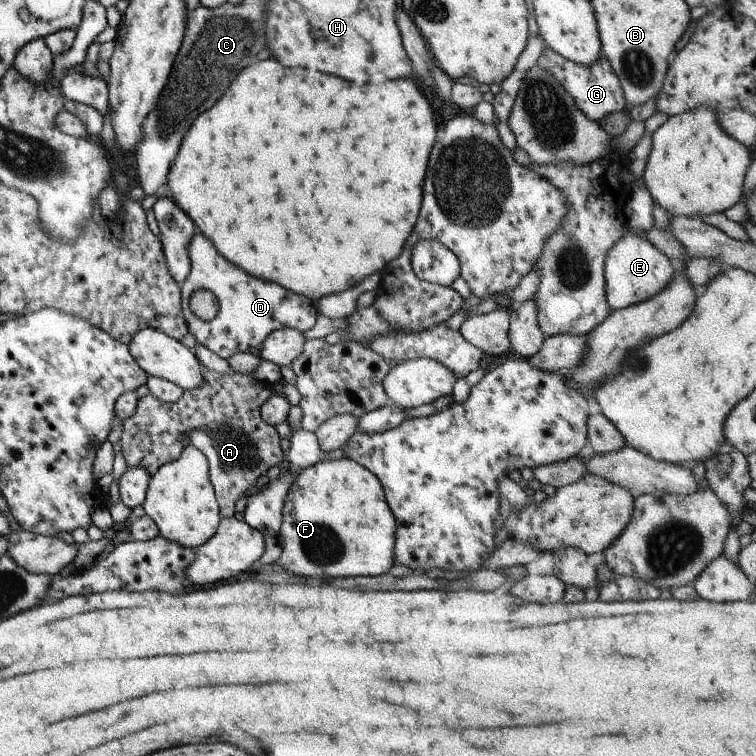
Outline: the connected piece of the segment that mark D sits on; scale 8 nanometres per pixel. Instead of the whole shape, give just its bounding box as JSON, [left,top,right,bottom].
[179,232,317,359]

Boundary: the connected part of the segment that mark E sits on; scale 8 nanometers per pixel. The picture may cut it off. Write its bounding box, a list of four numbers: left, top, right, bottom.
[604,233,676,310]

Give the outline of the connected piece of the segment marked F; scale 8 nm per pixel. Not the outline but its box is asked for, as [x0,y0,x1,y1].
[275,457,395,579]

